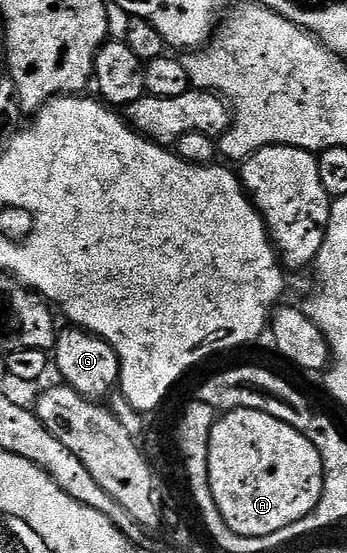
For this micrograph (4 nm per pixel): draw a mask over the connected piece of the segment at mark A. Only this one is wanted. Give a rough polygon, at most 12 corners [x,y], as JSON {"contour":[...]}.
{"contour":[[252,409],[209,435],[209,487],[237,535],[317,507],[301,431]]}

